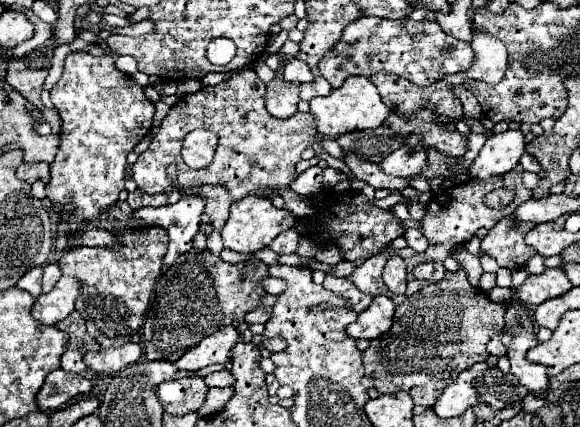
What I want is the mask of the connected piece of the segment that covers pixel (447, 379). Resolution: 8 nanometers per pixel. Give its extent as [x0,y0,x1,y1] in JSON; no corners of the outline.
[363,269,506,407]

